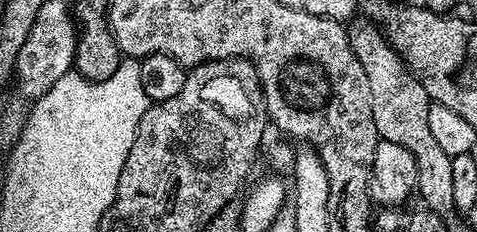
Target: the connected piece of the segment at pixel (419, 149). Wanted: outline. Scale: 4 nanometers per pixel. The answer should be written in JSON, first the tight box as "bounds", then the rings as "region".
{"bounds":[349,25,455,216],"region":[[[377,25],[358,26],[349,31],[350,43],[356,56],[360,60],[360,68],[364,68],[364,76],[368,76],[368,88],[372,92],[372,120],[376,120],[376,132],[383,142],[400,144],[400,148],[408,148],[412,152],[412,160],[416,160],[417,197],[422,197],[421,205],[427,210],[434,210],[437,214],[450,216],[455,213],[452,196],[452,158],[440,144],[432,137],[432,128],[428,128],[428,112],[431,108],[428,92],[424,92],[424,84],[416,80],[414,73],[406,67],[406,62],[390,47],[390,42]]]}

